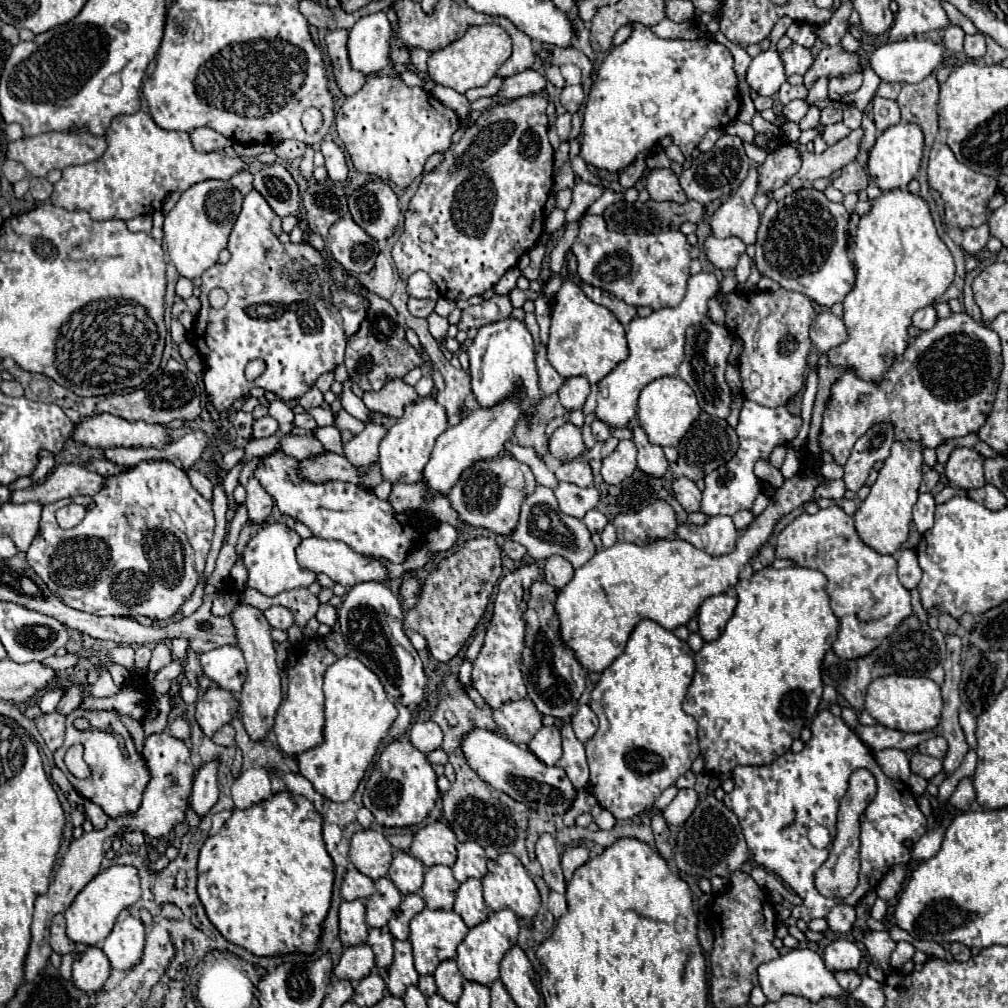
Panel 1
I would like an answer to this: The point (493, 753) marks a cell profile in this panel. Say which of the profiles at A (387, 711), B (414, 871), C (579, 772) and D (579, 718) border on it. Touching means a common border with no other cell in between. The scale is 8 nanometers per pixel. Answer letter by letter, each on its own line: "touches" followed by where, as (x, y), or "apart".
A: apart
B: apart
C: touches (567, 776)
D: apart

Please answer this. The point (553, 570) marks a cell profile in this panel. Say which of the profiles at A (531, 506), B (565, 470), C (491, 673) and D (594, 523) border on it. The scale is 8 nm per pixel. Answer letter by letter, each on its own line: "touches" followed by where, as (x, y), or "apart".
A: touches (563, 557)
B: apart
C: touches (541, 571)
D: apart

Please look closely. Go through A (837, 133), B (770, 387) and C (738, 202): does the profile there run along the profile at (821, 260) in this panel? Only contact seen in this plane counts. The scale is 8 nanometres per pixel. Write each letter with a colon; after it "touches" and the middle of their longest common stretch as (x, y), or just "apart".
A: apart
B: touches (801, 293)
C: touches (758, 229)

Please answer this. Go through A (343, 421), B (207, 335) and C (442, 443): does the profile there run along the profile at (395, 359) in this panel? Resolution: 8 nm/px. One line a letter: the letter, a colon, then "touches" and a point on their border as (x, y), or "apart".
A: apart
B: touches (358, 327)
C: apart

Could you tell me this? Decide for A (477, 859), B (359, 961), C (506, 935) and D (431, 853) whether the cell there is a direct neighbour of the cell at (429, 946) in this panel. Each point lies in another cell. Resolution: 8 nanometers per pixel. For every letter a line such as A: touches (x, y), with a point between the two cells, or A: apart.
A: apart
B: apart
C: touches (460, 943)
D: apart

